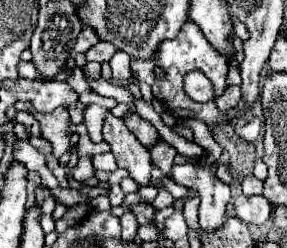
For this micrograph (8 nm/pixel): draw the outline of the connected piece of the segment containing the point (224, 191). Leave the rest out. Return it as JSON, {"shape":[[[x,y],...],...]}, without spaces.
{"shape":[[[206,152],[198,158],[198,162],[186,162],[182,166],[172,168],[172,178],[176,184],[182,184],[186,188],[196,190],[200,196],[200,230],[202,232],[214,232],[216,228],[222,228],[226,222],[226,204],[230,200],[230,186],[220,182],[216,178],[216,162],[206,162]]]}

